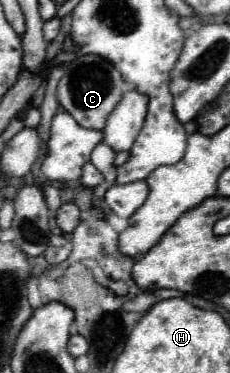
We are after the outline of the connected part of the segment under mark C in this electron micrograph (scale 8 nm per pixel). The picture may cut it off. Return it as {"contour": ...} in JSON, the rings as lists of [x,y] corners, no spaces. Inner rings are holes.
{"contour":[[[83,55],[69,63],[65,75],[57,85],[57,101],[63,111],[67,111],[81,127],[85,129],[103,129],[109,113],[121,101],[123,95],[123,77],[121,73],[105,59],[97,55]]]}

